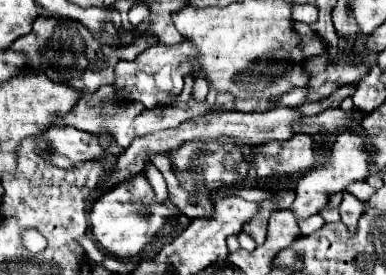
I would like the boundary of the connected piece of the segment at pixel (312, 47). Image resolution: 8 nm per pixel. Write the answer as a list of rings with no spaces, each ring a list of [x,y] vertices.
[[[294,22],[293,29],[301,35],[301,49],[303,49],[305,57],[321,55],[325,52],[327,44],[311,31],[308,24],[303,22]]]

